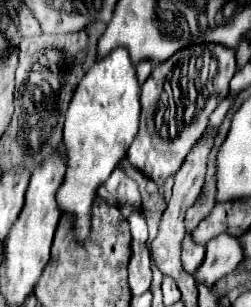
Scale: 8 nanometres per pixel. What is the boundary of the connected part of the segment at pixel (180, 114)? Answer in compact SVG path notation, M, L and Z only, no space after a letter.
M216 43L190 45L154 69L154 73L142 85L140 129L128 149L128 163L132 163L158 185L172 177L204 133L210 113L218 107L220 101L226 99L228 83L234 73L234 49L226 49Z

